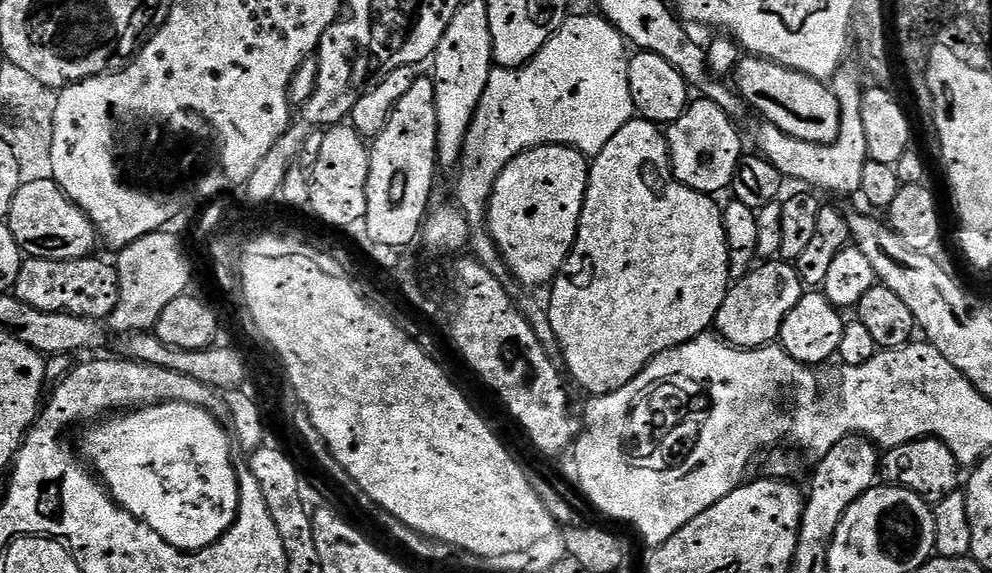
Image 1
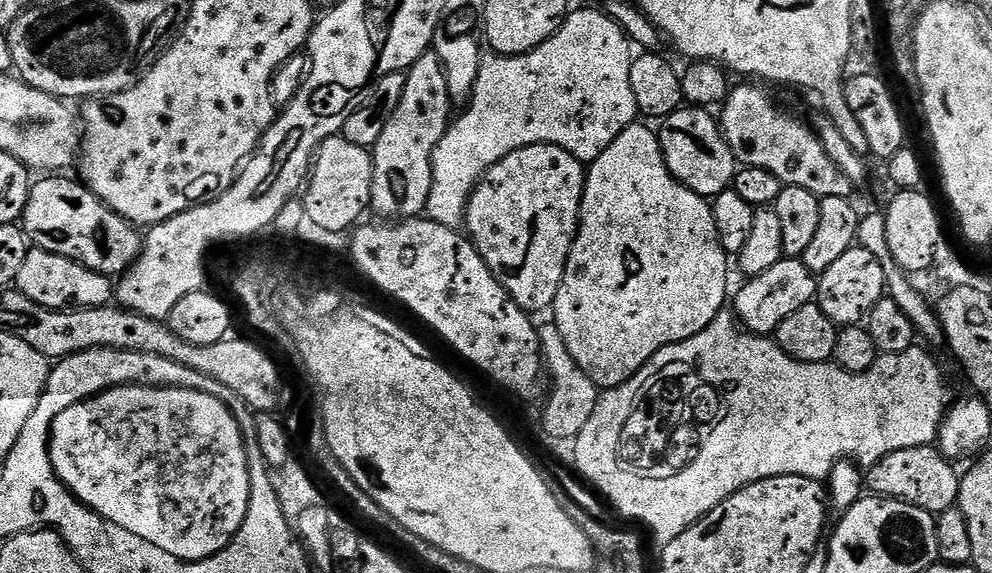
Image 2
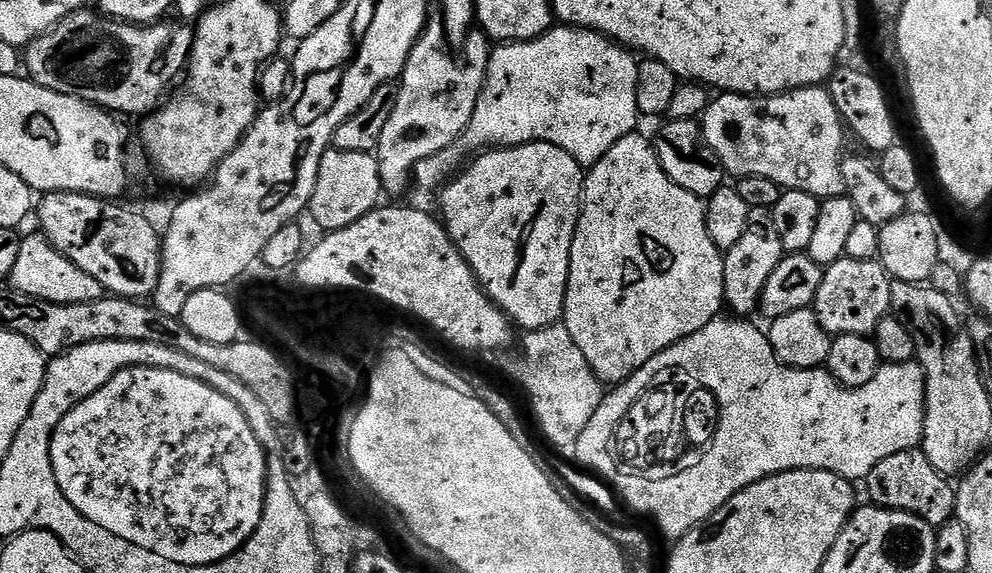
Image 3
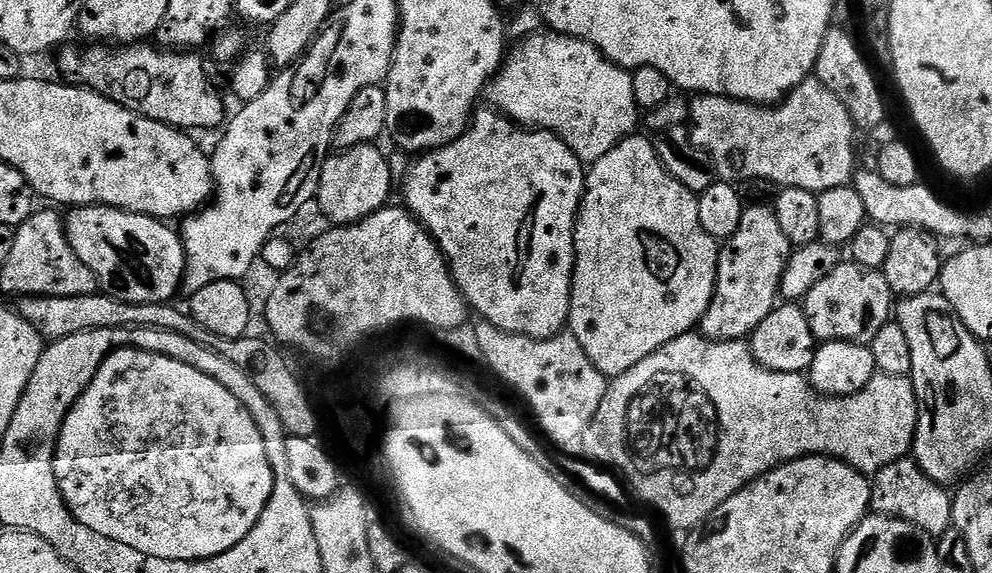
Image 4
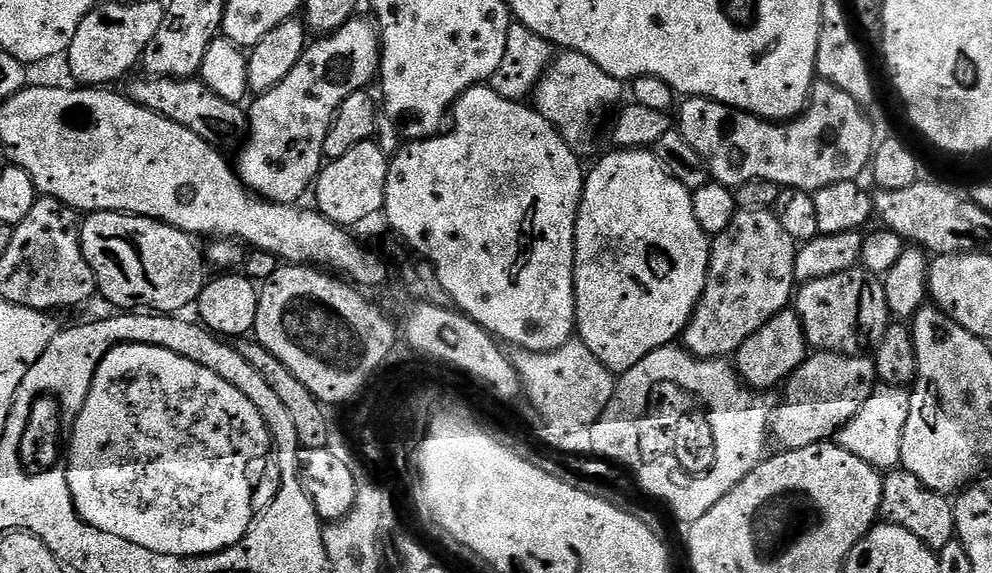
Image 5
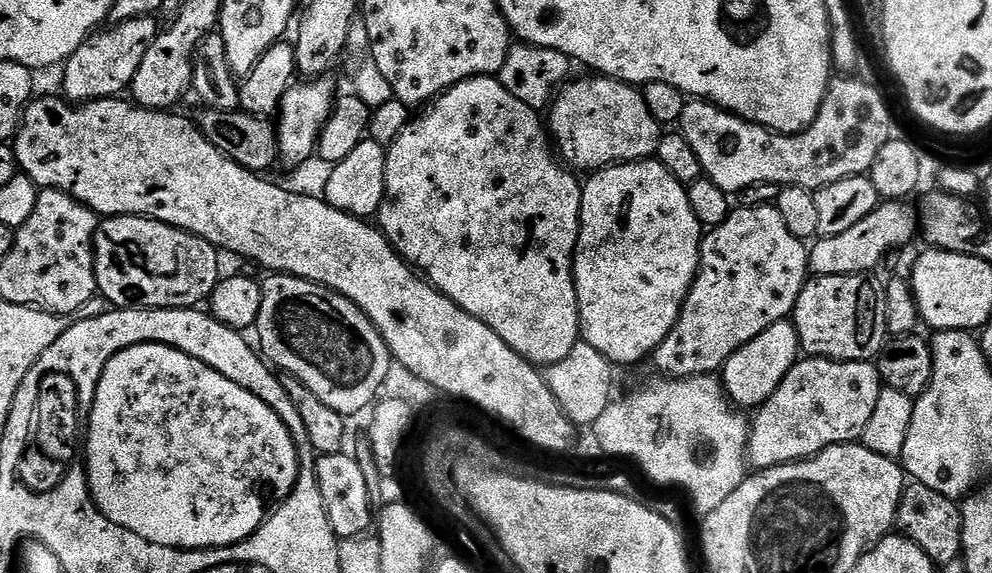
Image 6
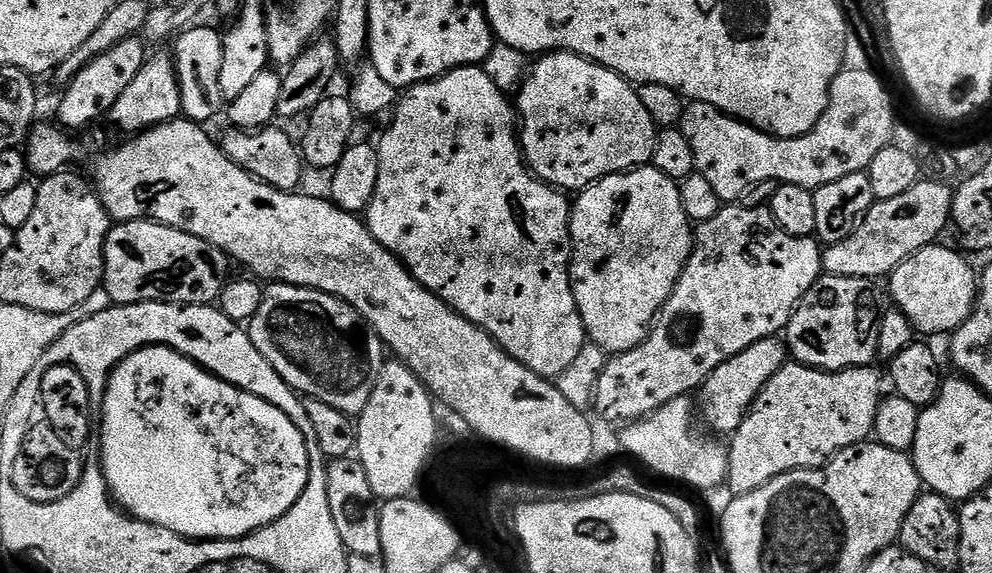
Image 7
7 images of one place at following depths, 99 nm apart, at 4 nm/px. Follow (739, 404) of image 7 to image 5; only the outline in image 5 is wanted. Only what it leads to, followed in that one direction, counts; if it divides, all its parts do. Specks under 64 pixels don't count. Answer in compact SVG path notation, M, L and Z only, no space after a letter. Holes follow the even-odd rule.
M785 310L778 313L758 334L746 338L734 357L734 367L743 383L753 390L768 390L783 385L793 376L810 355L808 340L804 337L804 324L795 311Z

